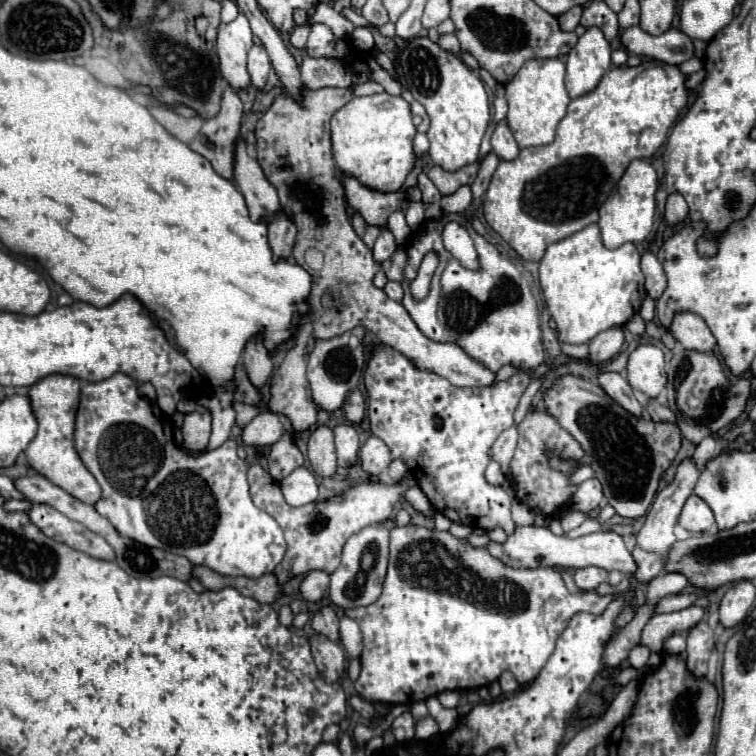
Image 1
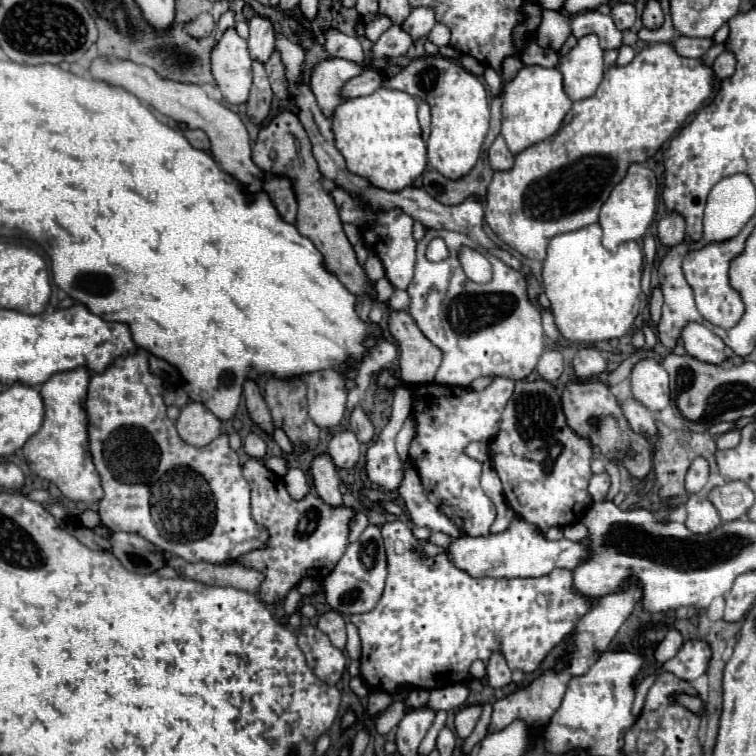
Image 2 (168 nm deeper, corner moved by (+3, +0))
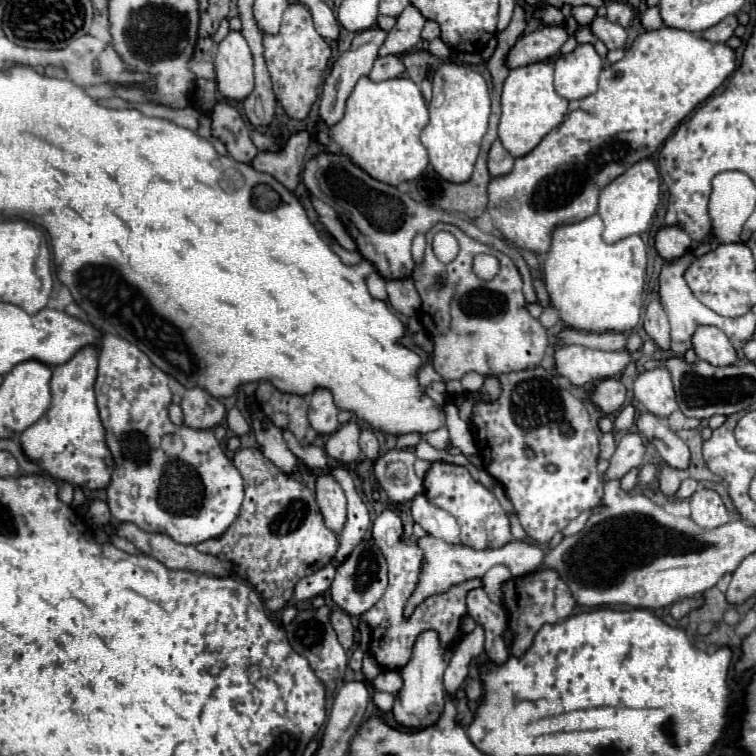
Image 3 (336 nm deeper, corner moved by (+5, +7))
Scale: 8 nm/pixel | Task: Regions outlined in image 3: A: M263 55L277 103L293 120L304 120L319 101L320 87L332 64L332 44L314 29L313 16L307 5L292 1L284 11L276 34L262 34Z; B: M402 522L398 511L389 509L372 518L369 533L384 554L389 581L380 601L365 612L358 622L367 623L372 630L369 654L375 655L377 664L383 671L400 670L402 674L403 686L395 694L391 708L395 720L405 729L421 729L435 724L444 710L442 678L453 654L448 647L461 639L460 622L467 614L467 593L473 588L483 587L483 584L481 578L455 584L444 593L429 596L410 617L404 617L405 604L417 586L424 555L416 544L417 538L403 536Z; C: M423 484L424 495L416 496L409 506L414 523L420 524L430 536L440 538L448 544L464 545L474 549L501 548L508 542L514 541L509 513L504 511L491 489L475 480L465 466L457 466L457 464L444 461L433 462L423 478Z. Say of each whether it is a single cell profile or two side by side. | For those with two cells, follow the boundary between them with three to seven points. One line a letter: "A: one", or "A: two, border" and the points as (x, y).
A: one
B: two, border (447, 647), (439, 640), (433, 629), (425, 629), (415, 638), (407, 662), (398, 669)
C: two, border (424, 495), (454, 518), (460, 528), (461, 544)

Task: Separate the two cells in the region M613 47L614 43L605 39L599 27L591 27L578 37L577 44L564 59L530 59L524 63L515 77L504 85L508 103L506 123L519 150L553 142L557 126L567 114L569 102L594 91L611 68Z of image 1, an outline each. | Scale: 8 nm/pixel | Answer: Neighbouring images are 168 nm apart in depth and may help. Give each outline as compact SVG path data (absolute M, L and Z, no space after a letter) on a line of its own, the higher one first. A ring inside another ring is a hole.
M599 27L586 29L577 44L564 58L566 62L565 87L572 99L594 91L612 66L614 43L605 39Z
M563 58L530 59L504 85L508 103L506 123L519 150L548 145L555 139L557 126L567 114L569 102L572 100L565 87L565 76L566 62Z

